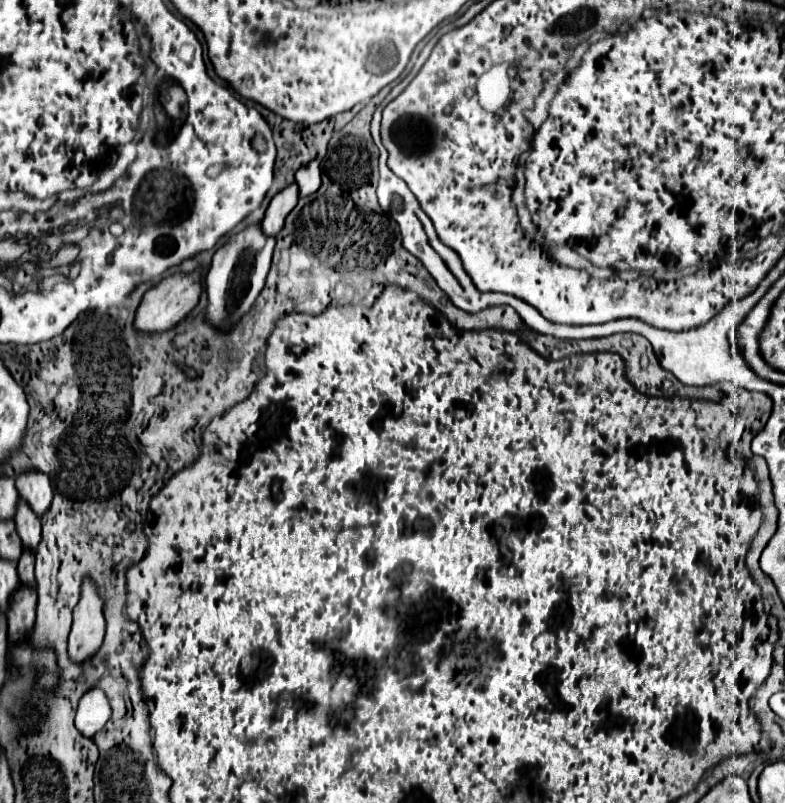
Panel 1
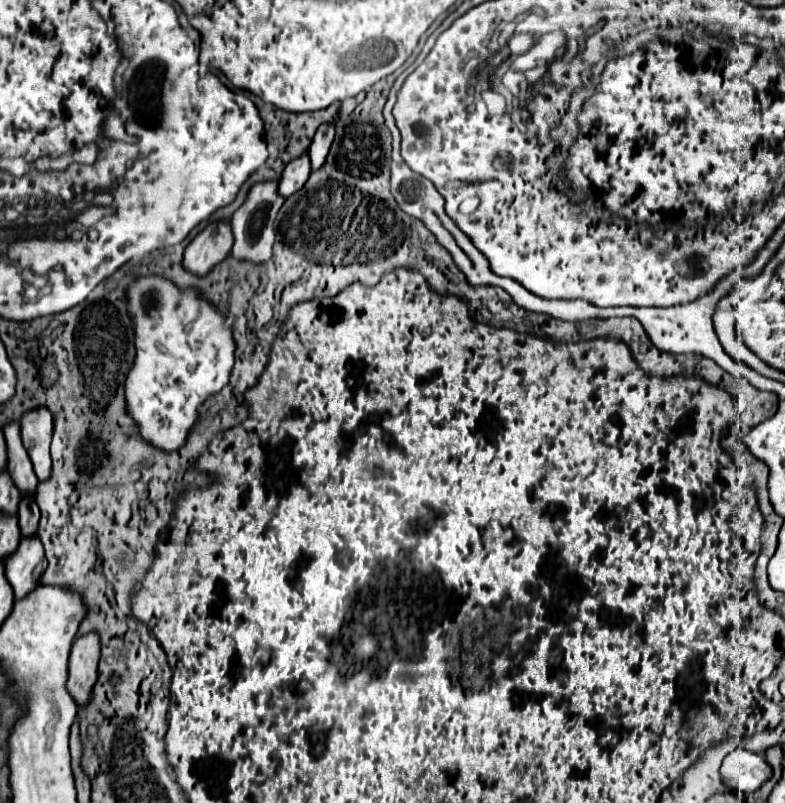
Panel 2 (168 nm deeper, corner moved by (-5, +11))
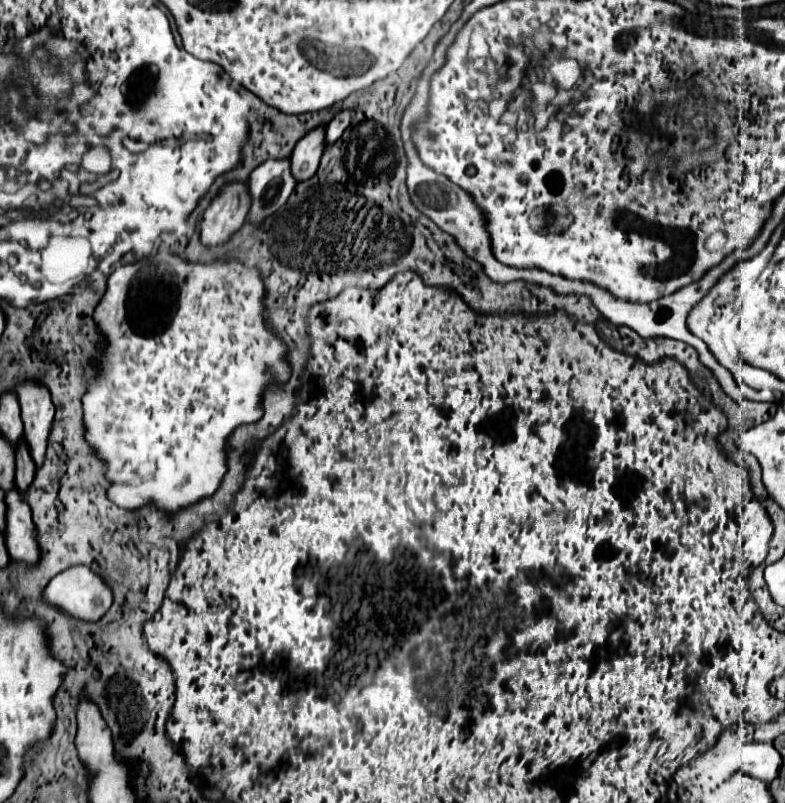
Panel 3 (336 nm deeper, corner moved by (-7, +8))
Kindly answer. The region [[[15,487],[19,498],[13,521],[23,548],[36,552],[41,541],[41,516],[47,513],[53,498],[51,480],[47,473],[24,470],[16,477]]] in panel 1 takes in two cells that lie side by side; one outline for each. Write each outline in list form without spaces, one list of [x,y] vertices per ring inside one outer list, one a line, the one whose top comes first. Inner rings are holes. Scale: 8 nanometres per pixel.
[[[36,469],[24,470],[15,479],[18,496],[27,501],[38,518],[47,513],[51,505],[53,490],[49,475]]]
[[[18,498],[15,516],[13,517],[18,535],[22,541],[23,548],[36,552],[41,541],[41,518],[33,513],[29,503]]]

